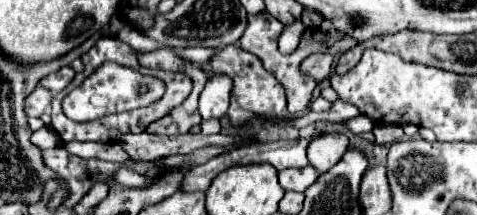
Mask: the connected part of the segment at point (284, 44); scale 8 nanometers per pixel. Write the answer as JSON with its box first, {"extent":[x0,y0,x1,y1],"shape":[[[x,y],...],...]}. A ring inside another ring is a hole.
{"extent":[279,20,305,52],"shape":[[[301,20],[293,22],[293,26],[285,26],[281,38],[279,38],[279,50],[281,52],[293,52],[297,48],[297,42],[299,42],[299,36],[305,29],[305,26],[301,24]]]}

